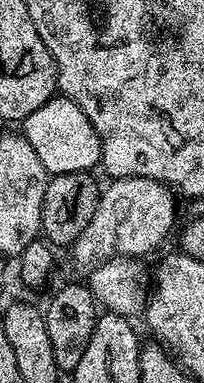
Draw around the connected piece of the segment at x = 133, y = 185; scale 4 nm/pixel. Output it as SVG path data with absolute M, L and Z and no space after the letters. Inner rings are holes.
M117 178L106 184L99 195L97 212L89 220L89 228L69 247L72 264L84 272L94 270L110 258L142 259L143 254L153 253L175 226L176 195L172 187L148 178Z

